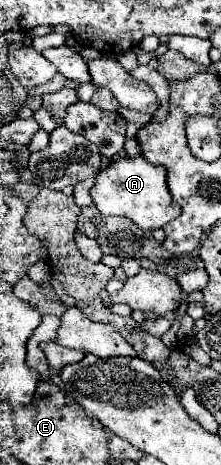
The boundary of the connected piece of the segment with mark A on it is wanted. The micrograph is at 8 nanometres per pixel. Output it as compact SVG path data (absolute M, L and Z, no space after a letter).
M142 155L130 159L116 159L112 165L100 171L92 193L92 201L102 215L120 215L132 219L140 229L154 231L180 215L180 205L172 199L166 185L166 169L146 161Z

